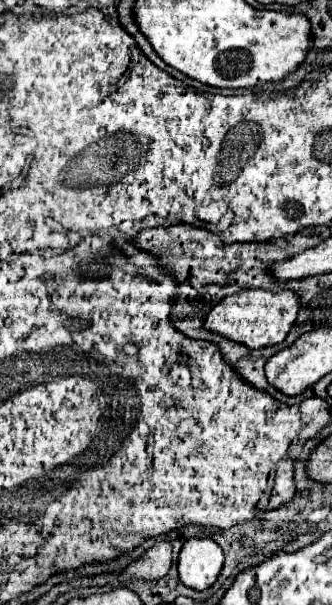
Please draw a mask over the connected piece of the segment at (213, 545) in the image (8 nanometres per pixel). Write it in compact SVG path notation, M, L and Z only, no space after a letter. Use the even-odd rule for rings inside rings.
M190 537L186 539L178 557L180 581L192 589L210 587L224 563L224 553L220 545L210 537Z

